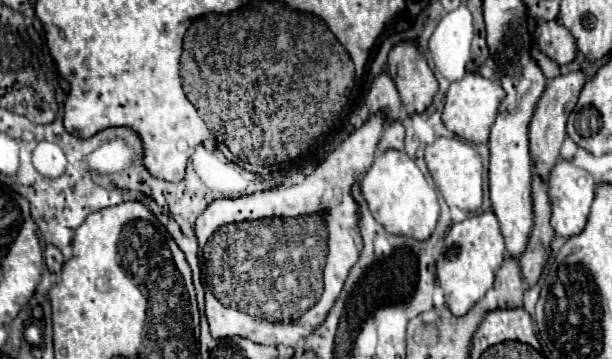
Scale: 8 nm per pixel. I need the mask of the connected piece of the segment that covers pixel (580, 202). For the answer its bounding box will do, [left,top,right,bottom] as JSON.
[548,162,594,238]

